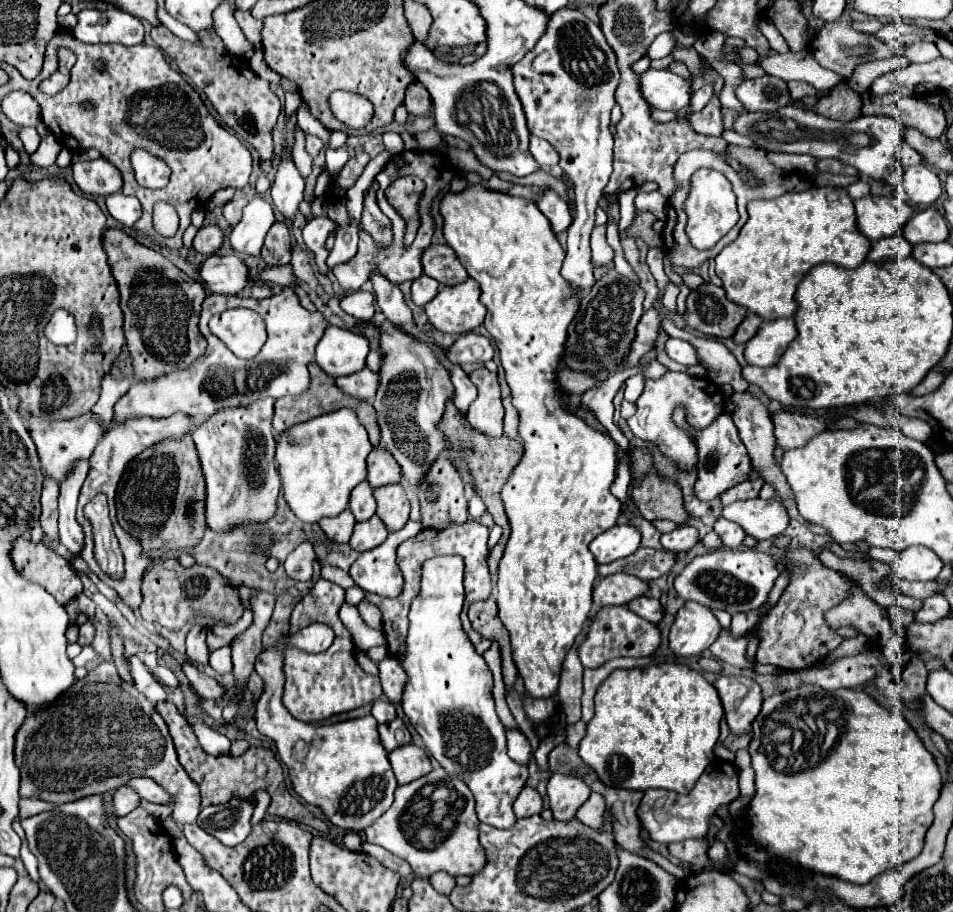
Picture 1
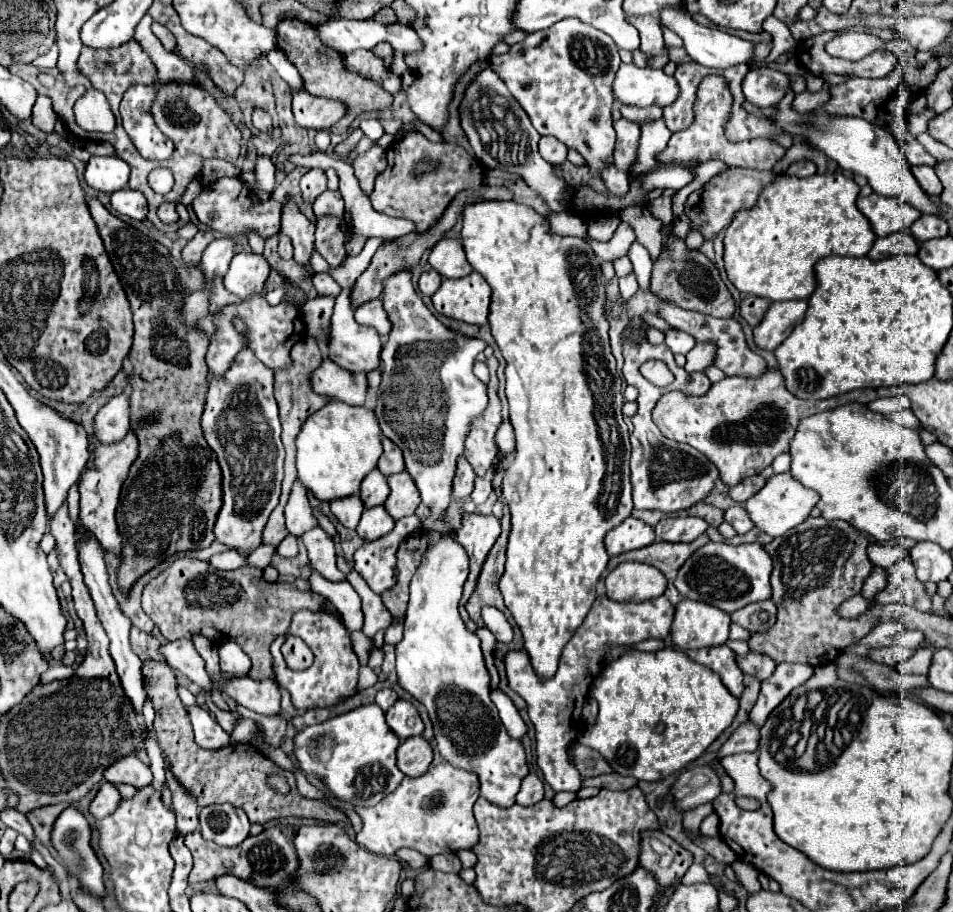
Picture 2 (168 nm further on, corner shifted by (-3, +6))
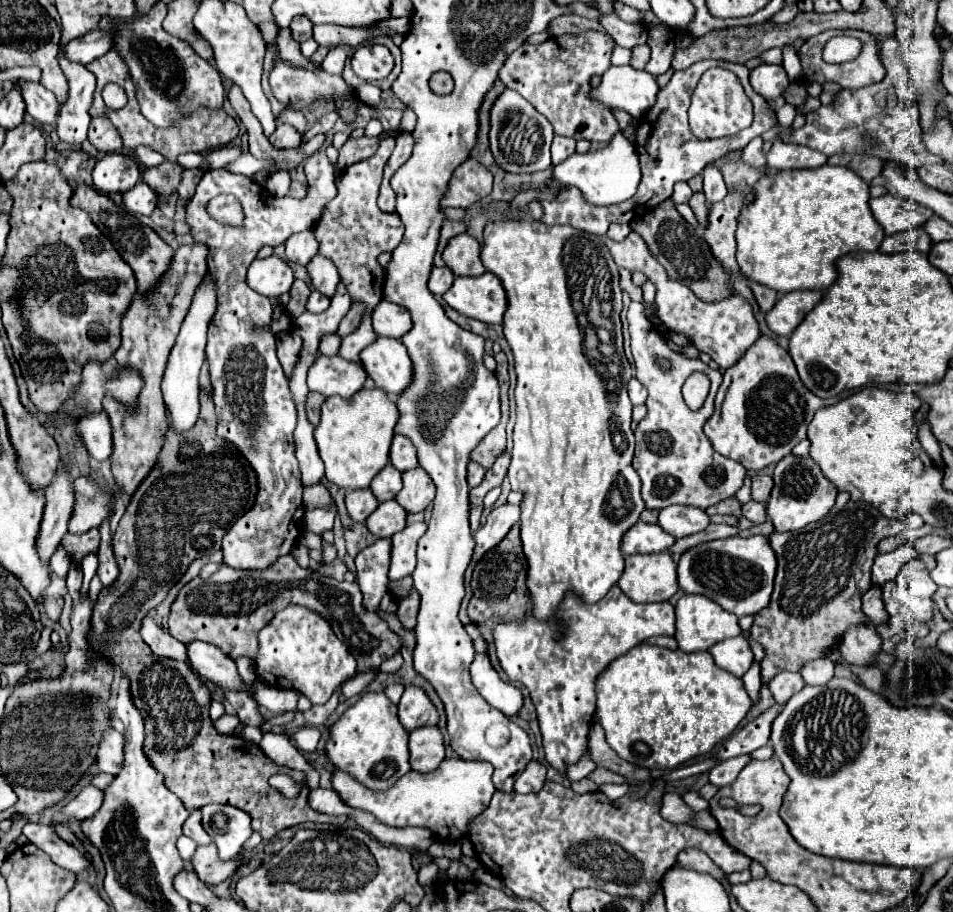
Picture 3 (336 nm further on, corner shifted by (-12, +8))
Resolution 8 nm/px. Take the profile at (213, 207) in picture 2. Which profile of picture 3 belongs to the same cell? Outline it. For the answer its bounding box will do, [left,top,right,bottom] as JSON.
[186,151,337,569]

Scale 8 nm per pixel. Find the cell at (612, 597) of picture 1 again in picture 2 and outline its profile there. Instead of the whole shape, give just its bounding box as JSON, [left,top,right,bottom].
[606,561,666,603]

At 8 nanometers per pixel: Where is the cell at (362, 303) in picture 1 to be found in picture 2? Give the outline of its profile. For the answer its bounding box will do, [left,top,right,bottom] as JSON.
[354,299,392,335]

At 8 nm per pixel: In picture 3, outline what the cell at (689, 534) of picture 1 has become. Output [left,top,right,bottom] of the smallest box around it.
[659,505,709,539]

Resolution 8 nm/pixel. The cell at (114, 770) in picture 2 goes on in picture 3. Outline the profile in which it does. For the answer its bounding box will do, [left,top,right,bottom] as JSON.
[97,729,125,775]

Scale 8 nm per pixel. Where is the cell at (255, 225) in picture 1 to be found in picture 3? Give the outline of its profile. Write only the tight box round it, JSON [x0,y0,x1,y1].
[161,275,217,433]

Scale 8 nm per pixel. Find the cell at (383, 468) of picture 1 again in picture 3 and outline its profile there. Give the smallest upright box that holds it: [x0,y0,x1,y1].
[389,435,419,473]

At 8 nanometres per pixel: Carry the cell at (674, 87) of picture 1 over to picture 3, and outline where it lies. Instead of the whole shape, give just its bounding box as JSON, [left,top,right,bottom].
[591,65,659,119]

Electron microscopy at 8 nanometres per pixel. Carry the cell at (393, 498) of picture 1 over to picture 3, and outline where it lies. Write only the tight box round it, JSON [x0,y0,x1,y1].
[395,467,435,513]

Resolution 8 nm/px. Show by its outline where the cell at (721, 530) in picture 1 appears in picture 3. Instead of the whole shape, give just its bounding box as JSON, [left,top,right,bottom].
[743,501,767,525]

